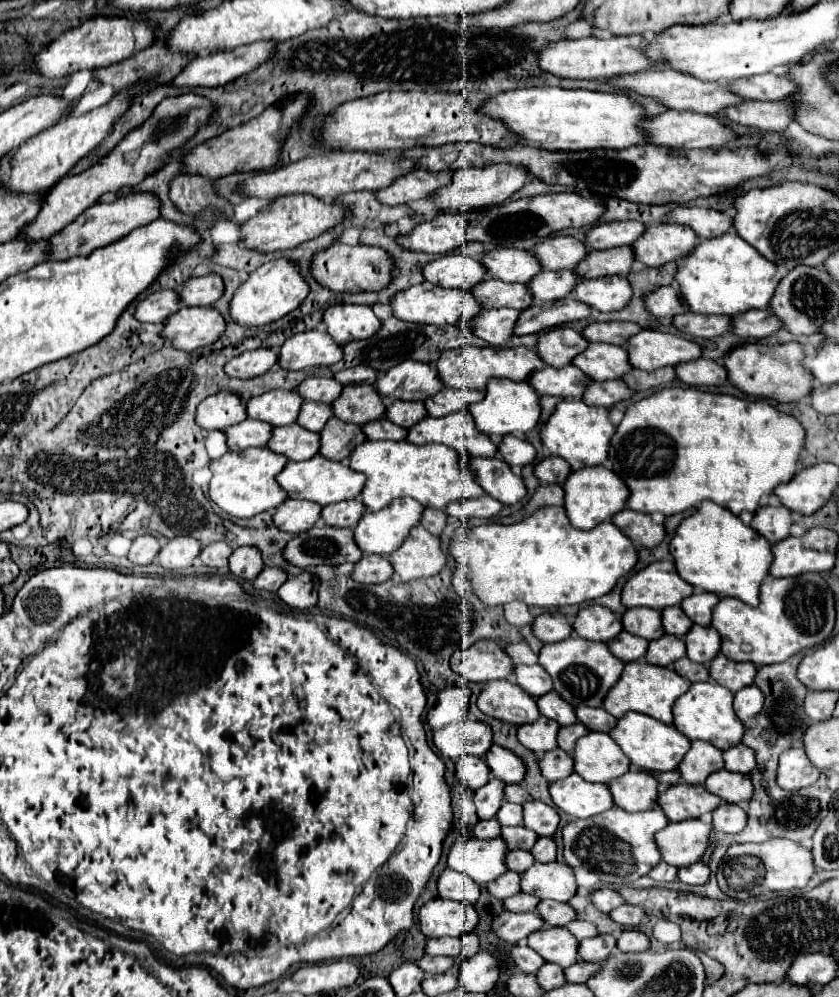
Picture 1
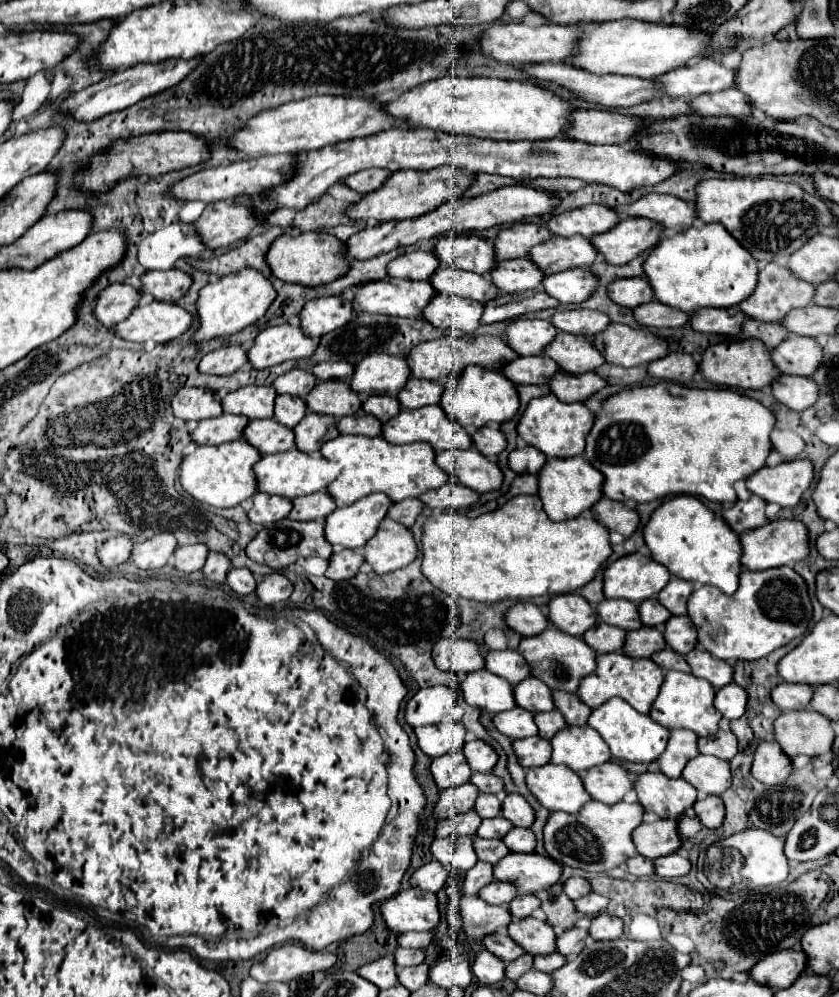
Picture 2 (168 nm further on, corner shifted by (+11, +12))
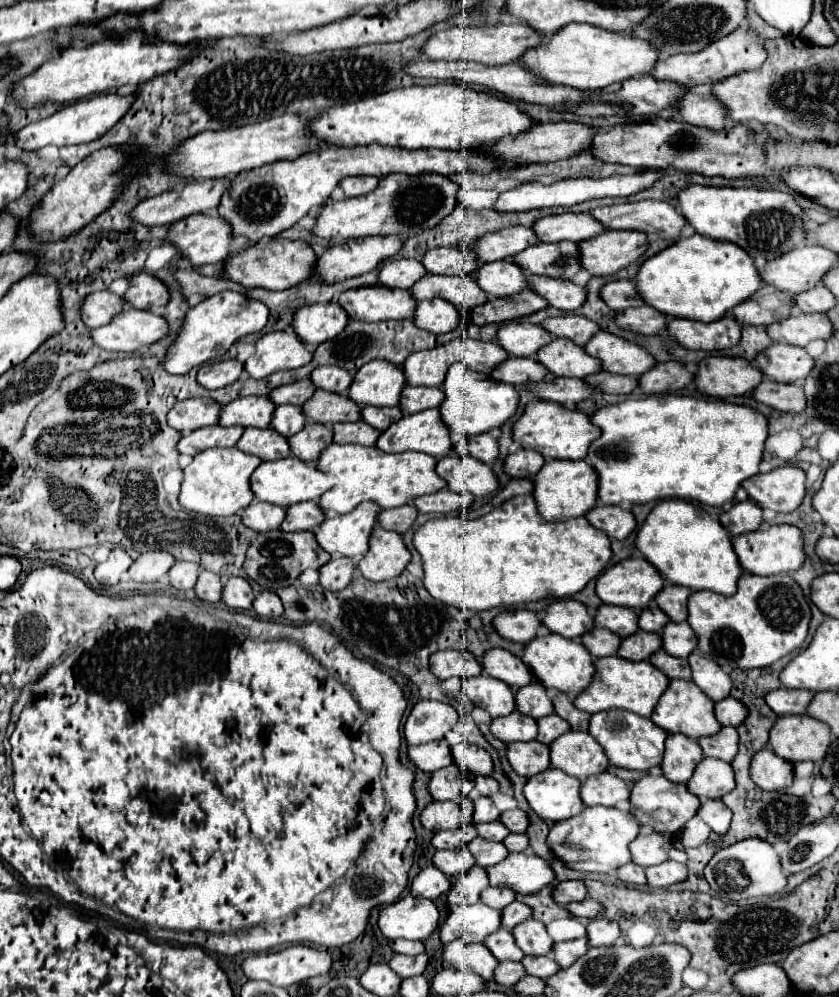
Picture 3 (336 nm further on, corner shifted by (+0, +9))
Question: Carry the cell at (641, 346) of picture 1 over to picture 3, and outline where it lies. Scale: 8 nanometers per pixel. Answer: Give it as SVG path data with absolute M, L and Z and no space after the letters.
M604 330L596 332L590 338L590 342L584 346L584 352L592 358L598 358L602 362L604 372L634 378L638 378L656 364L656 360L644 348Z

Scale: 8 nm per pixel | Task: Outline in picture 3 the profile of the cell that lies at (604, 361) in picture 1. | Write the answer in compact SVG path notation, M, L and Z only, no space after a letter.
M554 338L550 344L542 346L536 352L536 360L548 368L552 376L566 376L566 378L584 378L586 374L594 374L602 370L596 358L590 358L584 348L576 346L570 340Z

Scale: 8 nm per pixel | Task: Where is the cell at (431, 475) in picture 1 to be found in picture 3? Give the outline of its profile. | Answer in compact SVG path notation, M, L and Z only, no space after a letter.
M330 444L326 446L326 450L322 450L318 464L318 470L330 474L334 478L334 486L324 492L320 496L320 510L330 516L330 512L334 514L348 514L350 510L354 510L360 502L376 502L380 508L398 508L404 504L410 504L414 498L424 496L424 494L434 494L440 488L446 486L446 482L442 482L436 474L436 458L434 456L426 456L422 452L402 452L402 454L386 454L382 450L374 448L366 448L366 446L358 446L358 444Z

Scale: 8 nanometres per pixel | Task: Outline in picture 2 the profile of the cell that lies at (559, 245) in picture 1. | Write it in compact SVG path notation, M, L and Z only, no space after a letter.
M515 223L509 229L501 229L495 237L495 257L499 261L529 257L529 251L551 239L553 233L545 225L535 223Z

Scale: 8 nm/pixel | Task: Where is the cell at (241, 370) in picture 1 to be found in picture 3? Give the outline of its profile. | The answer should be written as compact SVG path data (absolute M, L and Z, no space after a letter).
M220 360L220 362L210 362L200 366L196 380L200 386L208 390L218 390L234 384L240 372L242 372L242 364L238 360Z

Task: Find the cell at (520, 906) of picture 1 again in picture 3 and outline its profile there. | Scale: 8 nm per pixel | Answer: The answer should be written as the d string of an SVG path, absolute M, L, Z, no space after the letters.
M486 888L482 894L480 894L480 902L494 908L494 910L502 910L506 908L508 904L512 904L516 898L516 892L512 890L506 890L506 888Z

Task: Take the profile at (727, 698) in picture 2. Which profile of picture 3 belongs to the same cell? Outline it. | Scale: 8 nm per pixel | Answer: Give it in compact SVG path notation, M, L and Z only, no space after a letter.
M728 696L722 702L714 704L714 714L722 726L734 726L736 728L742 724L742 718L746 718L746 708L738 700Z

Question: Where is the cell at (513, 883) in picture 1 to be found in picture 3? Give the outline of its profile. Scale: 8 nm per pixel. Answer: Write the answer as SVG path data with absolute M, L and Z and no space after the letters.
M472 866L468 872L464 872L450 888L448 892L448 906L450 910L460 904L474 904L480 900L480 892L488 888L488 878L484 868Z

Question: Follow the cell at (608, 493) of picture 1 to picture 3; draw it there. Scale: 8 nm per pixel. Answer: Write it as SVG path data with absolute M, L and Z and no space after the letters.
M548 460L542 466L542 470L534 476L532 484L534 484L536 508L540 516L548 522L584 516L596 504L598 476L594 474L594 468L586 460Z

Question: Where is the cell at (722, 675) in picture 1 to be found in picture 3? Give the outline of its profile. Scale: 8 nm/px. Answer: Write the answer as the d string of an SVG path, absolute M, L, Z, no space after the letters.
M698 652L688 656L692 668L692 682L714 702L726 698L730 694L730 676L722 672L722 668L708 658L700 656Z

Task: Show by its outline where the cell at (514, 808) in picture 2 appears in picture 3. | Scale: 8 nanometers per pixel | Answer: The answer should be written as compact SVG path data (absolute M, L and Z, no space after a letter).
M510 810L510 812L502 812L500 822L510 830L510 832L518 832L524 834L528 828L528 816L522 810Z

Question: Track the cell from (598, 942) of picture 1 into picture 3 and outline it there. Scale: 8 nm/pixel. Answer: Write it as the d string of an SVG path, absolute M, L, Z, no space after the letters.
M576 938L576 940L570 940L570 942L556 942L552 950L554 950L554 960L560 964L560 968L568 968L582 954L586 954L588 940L586 938Z

